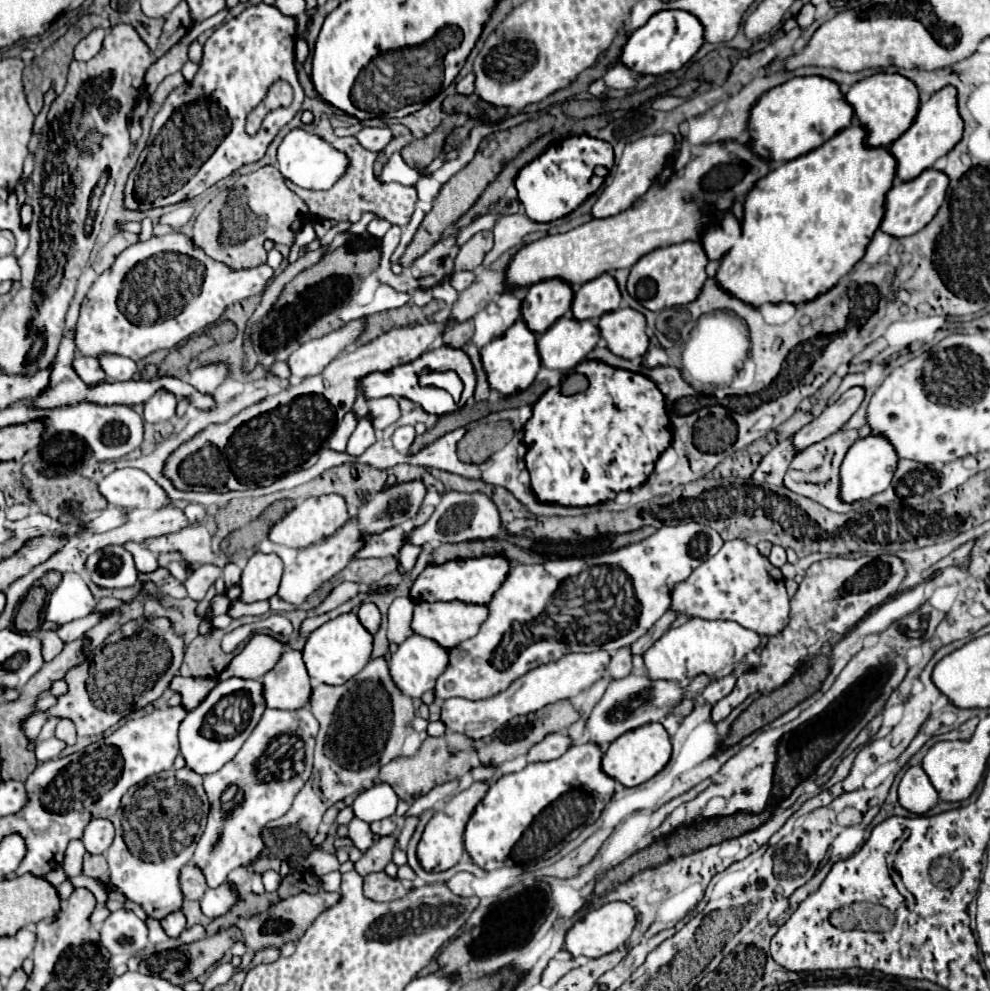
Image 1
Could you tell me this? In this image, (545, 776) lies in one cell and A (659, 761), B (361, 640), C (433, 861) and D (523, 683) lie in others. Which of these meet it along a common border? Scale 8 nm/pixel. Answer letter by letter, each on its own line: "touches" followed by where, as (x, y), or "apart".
A: touches (604, 772)
B: apart
C: touches (470, 817)
D: apart

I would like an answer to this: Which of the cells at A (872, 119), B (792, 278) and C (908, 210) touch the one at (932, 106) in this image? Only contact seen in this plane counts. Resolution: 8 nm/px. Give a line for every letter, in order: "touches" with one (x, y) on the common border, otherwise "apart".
A: touches (909, 126)
B: touches (893, 159)
C: touches (918, 175)

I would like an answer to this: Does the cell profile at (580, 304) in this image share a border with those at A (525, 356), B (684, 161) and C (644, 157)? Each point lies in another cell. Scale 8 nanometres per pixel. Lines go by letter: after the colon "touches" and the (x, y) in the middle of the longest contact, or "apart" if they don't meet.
A: apart
B: touches (593, 278)
C: apart

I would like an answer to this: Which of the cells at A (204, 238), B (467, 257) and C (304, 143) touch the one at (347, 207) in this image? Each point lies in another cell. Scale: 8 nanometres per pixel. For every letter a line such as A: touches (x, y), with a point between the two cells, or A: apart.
A: touches (298, 196)
B: apart
C: touches (333, 182)

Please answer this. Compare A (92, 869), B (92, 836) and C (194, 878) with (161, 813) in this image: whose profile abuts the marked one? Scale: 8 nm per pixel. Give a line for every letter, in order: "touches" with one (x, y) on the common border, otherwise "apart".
A: touches (107, 864)
B: touches (113, 834)
C: touches (178, 879)

